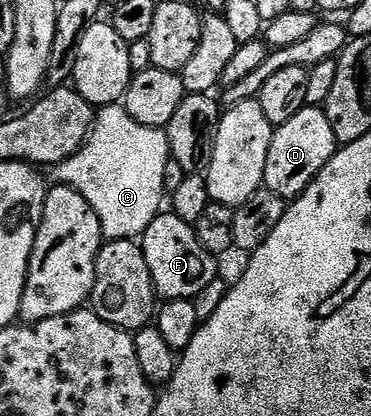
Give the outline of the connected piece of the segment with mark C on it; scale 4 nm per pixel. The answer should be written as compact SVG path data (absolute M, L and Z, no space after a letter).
M126 106L100 107L95 117L95 123L83 142L83 148L54 168L54 182L71 187L77 193L81 193L81 197L85 197L85 201L89 201L89 205L97 213L103 234L108 240L138 240L142 236L143 230L154 221L156 215L160 214L162 207L159 206L162 203L164 206L165 192L162 182L165 163L171 158L166 130L141 125L127 111Z

